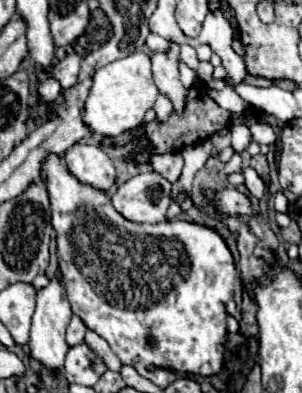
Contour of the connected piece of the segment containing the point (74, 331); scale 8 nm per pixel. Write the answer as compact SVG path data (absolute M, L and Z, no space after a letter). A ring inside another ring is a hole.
M72 315L72 321L70 321L68 329L66 329L66 343L68 343L70 347L80 345L80 343L84 341L86 329L88 329L88 327L84 325L84 321L82 321L78 315Z

